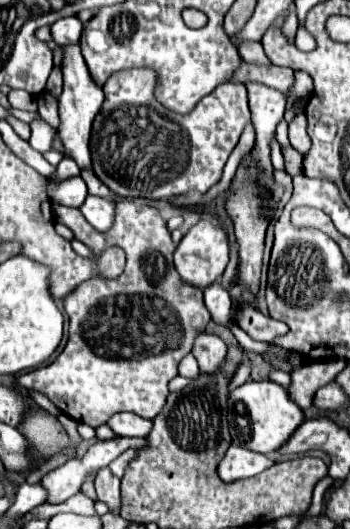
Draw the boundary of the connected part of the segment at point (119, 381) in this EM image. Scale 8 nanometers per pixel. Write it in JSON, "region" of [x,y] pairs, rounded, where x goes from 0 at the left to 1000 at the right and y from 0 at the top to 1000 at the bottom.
{"region":[[[371,378],[331,382],[326,423],[309,439],[280,439],[269,427],[246,420],[217,393],[194,393],[177,386],[149,386],[154,412],[194,427],[211,439],[211,450],[263,469],[269,484],[286,480],[286,469],[343,465],[360,476],[354,514],[326,529],[263,526],[217,541],[200,556],[183,560],[183,586],[200,601],[200,635],[183,662],[166,677],[91,703],[74,703],[46,715],[46,726],[69,737],[109,737],[131,745],[177,783],[211,790],[217,798],[240,798],[263,809],[303,802],[320,783],[337,779],[383,779],[406,790],[446,790],[474,764],[480,752],[480,722],[509,711],[514,681],[549,662],[560,635],[600,609],[600,594],[589,590],[577,548],[509,537],[509,518],[497,514],[491,480],[503,461],[491,457],[474,420],[457,408],[451,393],[411,389],[394,393]]]}

